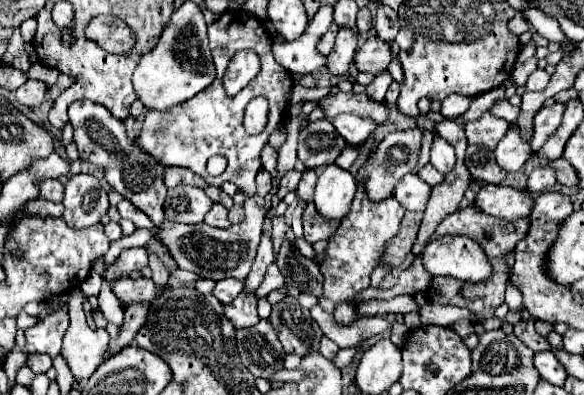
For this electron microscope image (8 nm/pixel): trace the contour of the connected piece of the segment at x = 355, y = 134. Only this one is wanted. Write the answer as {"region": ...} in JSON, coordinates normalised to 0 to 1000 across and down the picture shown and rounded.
{"region":[[[577,291],[570,301],[570,316],[574,316],[577,337],[587,342],[587,352],[604,372],[622,367],[646,322],[646,311],[639,311],[639,301],[622,301],[611,291]]]}

